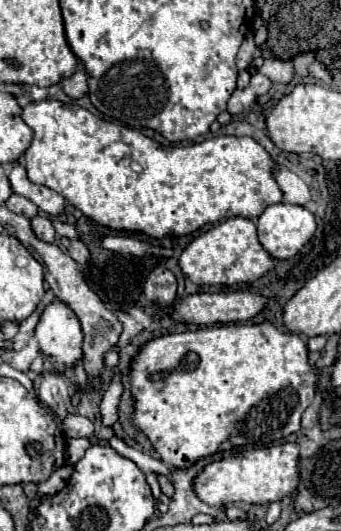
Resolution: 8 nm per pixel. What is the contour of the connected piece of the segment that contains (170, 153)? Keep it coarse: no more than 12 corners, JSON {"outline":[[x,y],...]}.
{"outline":[[30,102],[34,184],[92,222],[186,236],[278,204],[248,136],[162,146]]}

